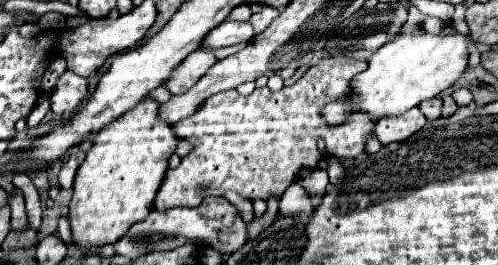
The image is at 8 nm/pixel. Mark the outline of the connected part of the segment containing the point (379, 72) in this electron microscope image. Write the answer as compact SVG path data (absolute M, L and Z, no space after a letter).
M418 30L416 34L402 34L386 42L368 58L368 68L354 76L350 92L336 102L326 104L320 114L328 126L340 126L354 112L364 112L378 122L384 116L400 116L422 100L436 98L448 86L452 86L468 66L468 46L474 44L464 34L428 34Z

